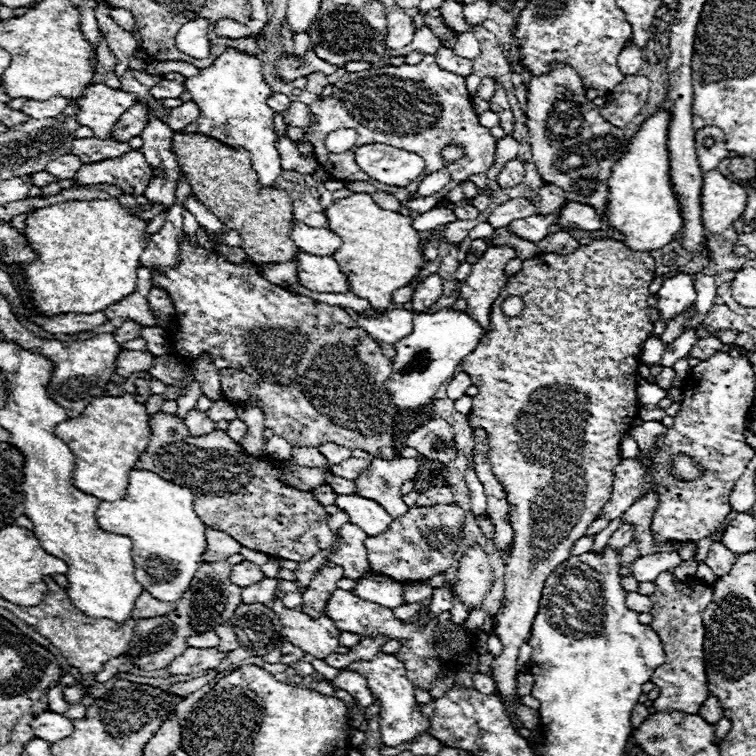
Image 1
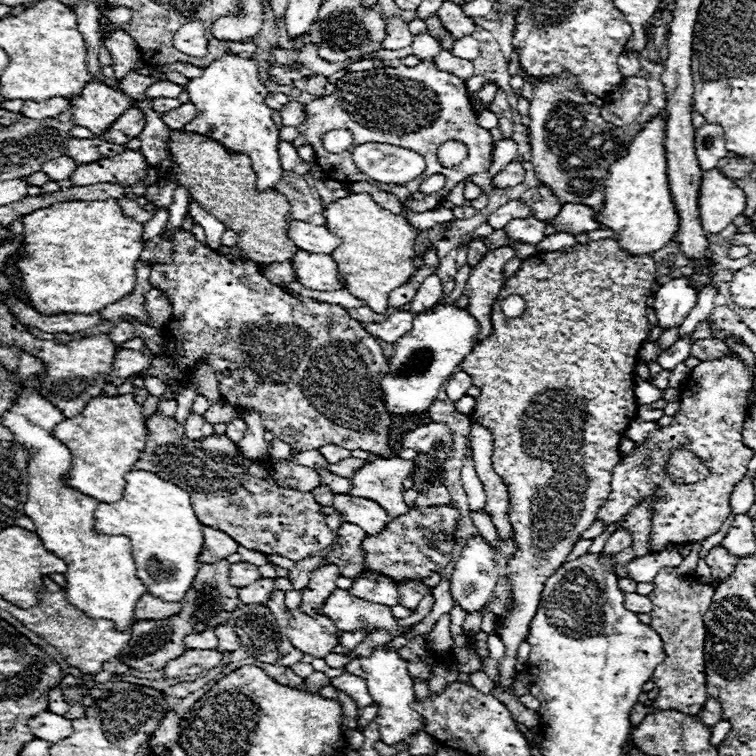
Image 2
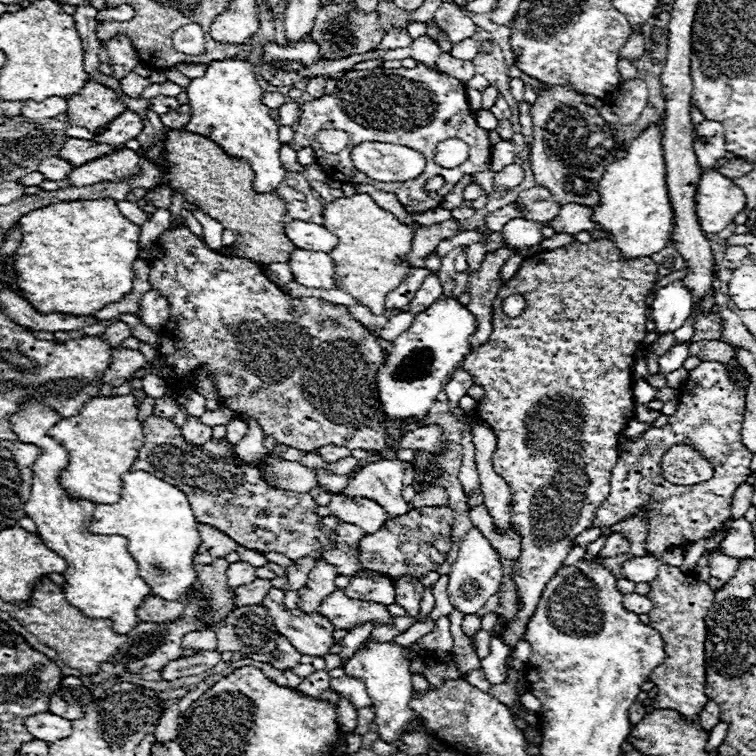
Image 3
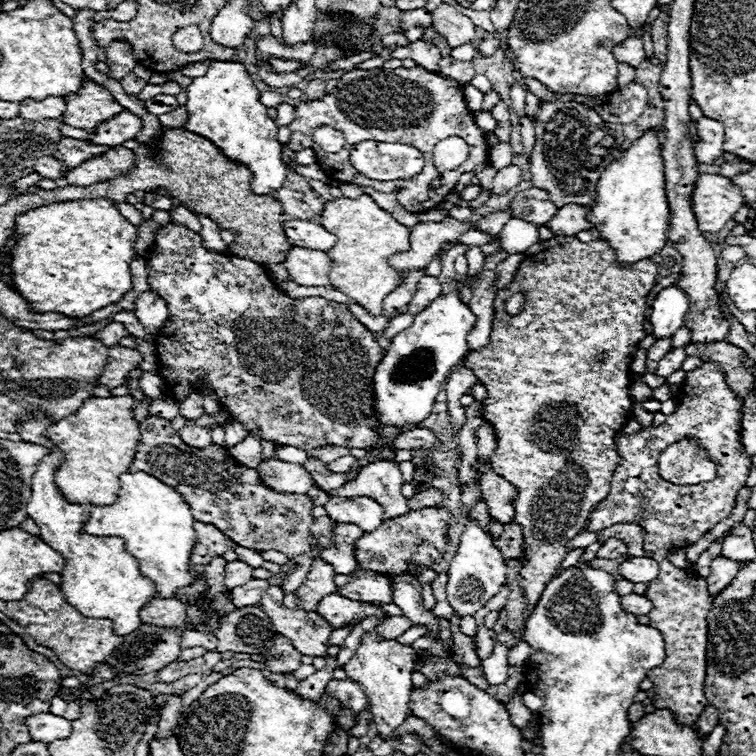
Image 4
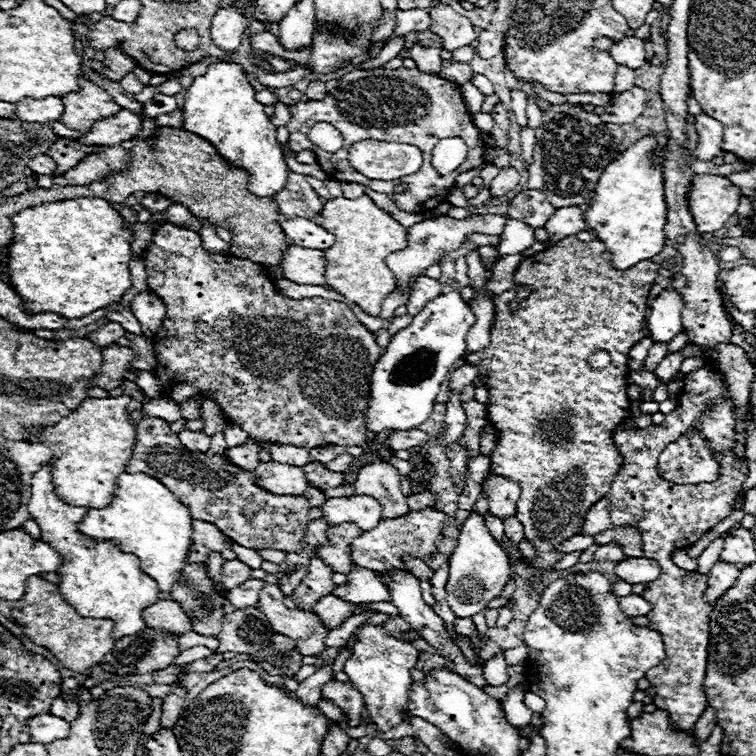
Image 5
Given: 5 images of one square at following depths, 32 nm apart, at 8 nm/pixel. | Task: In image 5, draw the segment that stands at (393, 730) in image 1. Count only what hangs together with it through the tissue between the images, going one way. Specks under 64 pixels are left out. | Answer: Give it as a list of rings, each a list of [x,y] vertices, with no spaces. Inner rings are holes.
[[[380,624],[358,626],[352,654],[344,662],[344,674],[348,674],[350,682],[364,696],[366,712],[380,732],[386,732],[402,724],[402,712],[406,712],[408,704],[408,686],[412,682],[410,668],[416,664],[416,660],[418,660],[418,650],[408,642],[392,638]]]

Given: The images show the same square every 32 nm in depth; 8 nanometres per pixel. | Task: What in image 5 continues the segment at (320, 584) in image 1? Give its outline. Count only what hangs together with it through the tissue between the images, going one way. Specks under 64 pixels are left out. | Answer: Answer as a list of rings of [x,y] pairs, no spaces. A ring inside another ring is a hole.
[[[312,556],[308,564],[308,572],[292,592],[292,598],[298,604],[298,608],[310,610],[316,604],[316,600],[332,594],[334,588],[336,584],[332,582],[332,568],[328,568],[318,556]]]

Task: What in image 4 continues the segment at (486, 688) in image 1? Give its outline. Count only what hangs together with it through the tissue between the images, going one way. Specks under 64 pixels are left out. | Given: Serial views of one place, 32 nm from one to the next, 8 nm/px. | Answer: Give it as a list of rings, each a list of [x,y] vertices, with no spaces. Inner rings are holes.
[[[478,666],[478,668],[462,668],[460,670],[460,674],[468,680],[468,682],[472,682],[472,684],[476,684],[480,690],[486,690],[490,684],[486,682],[486,678],[484,678],[484,672],[482,672],[482,668]]]

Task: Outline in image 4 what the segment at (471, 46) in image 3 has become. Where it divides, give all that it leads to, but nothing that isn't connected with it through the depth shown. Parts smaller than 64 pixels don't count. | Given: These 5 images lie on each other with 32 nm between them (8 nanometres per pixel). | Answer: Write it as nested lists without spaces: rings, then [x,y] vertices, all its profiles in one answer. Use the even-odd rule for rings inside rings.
[[[464,44],[464,46],[458,46],[452,50],[452,58],[454,60],[460,60],[460,62],[472,62],[472,58],[476,56],[476,48],[474,44]]]

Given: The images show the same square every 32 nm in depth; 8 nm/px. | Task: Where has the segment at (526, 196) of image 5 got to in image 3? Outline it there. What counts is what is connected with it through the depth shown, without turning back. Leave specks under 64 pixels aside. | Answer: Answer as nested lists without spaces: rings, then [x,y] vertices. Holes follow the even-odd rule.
[[[538,186],[520,192],[516,198],[516,206],[520,210],[524,210],[526,220],[534,220],[540,224],[550,222],[560,210],[560,206],[550,198],[550,192],[546,188],[538,188]]]

